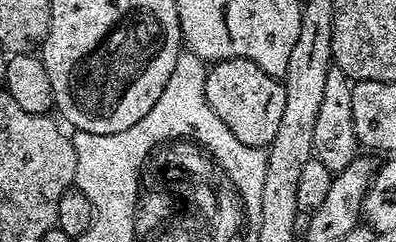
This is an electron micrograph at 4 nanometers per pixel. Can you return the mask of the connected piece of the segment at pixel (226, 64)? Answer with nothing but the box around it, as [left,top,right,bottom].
[205,59,285,149]

